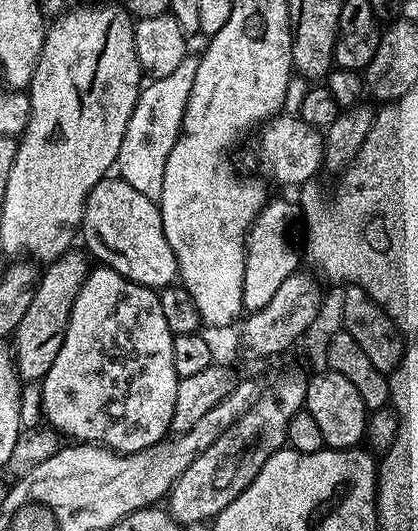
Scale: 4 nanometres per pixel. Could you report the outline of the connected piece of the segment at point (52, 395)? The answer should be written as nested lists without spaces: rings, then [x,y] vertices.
[[[98,265],[95,268],[95,271],[93,268],[87,274],[84,285],[76,297],[76,305],[72,305],[72,317],[68,321],[64,345],[60,345],[60,353],[56,353],[56,361],[52,361],[52,369],[48,369],[48,373],[40,380],[42,417],[59,436],[65,437],[67,435],[70,438],[67,440],[101,445],[109,451],[131,455],[163,442],[170,431],[172,413],[176,409],[176,385],[179,381],[176,365],[172,362],[172,341],[175,336],[168,329],[168,321],[164,318],[164,312],[160,309],[158,291],[155,288],[145,287],[139,283],[132,282],[130,279],[125,279],[124,276],[116,273],[110,267]]]

